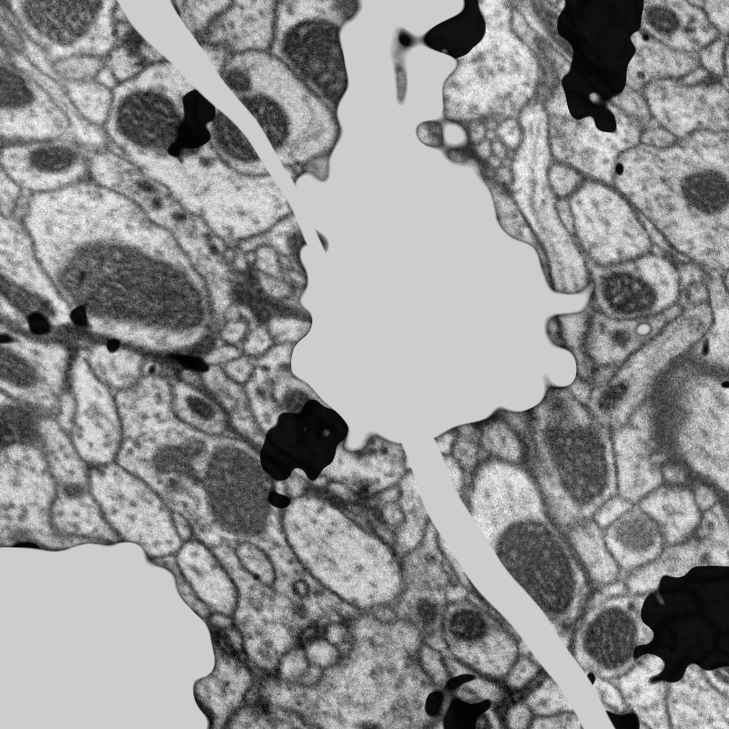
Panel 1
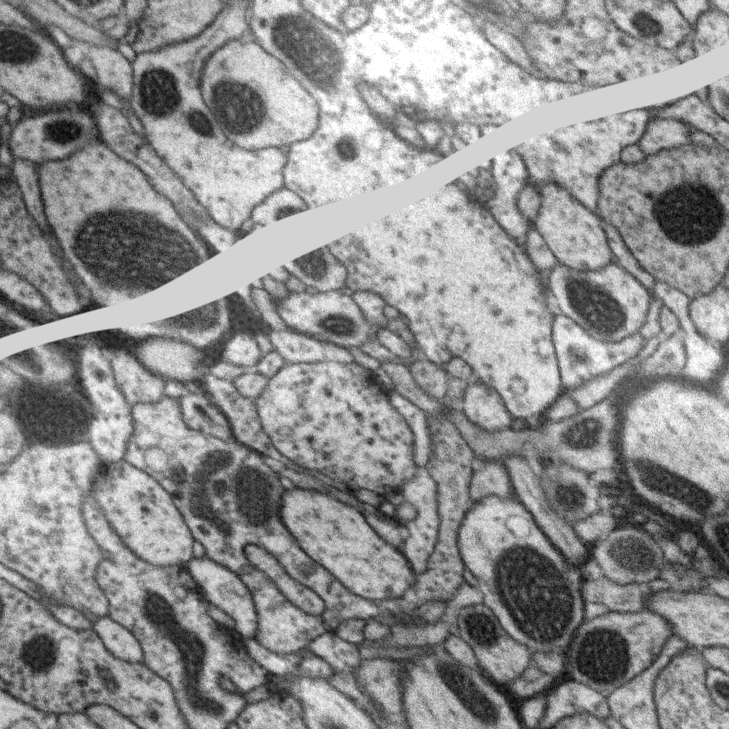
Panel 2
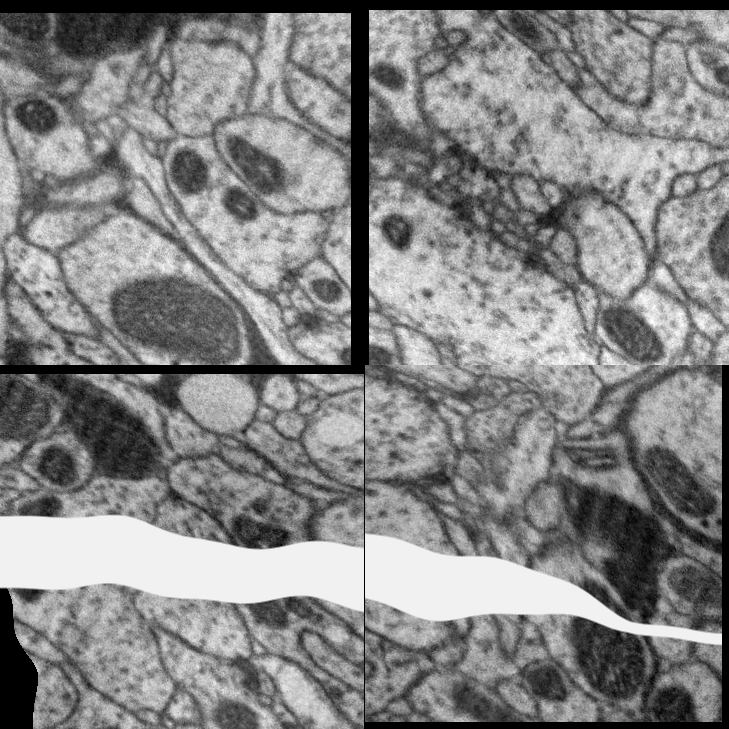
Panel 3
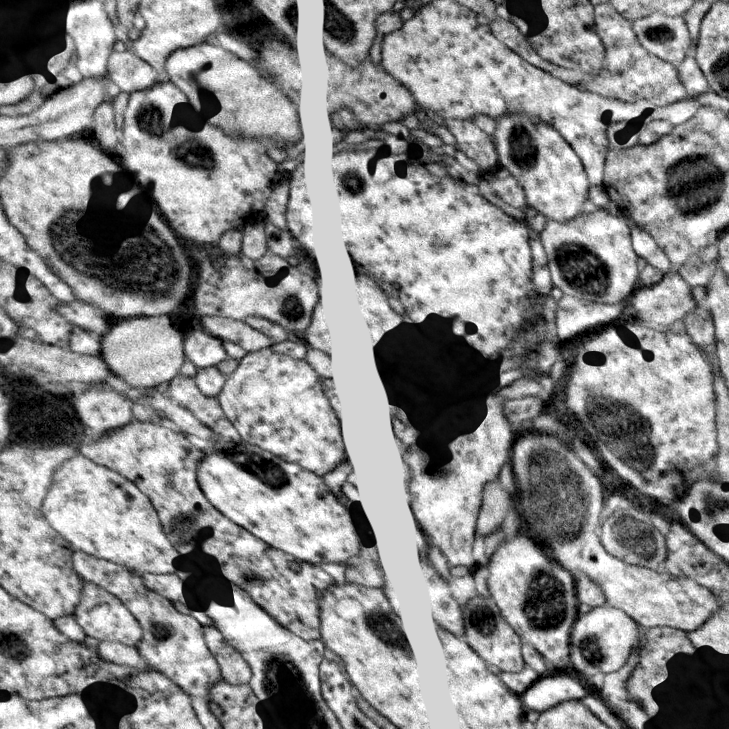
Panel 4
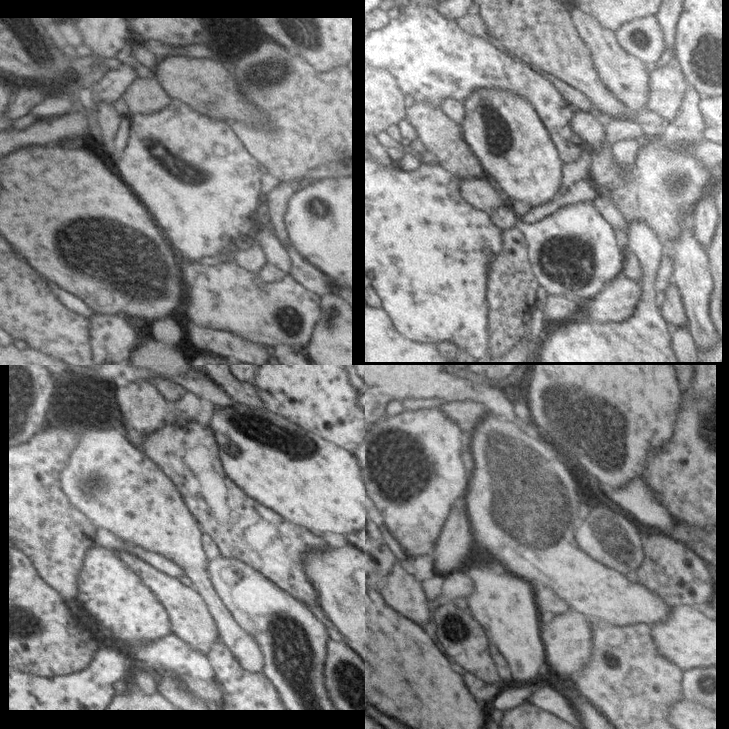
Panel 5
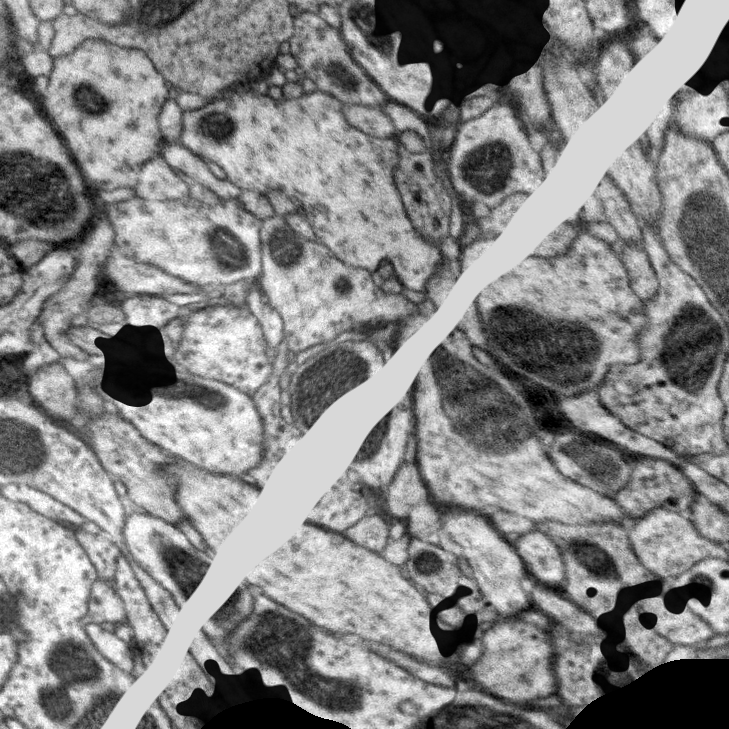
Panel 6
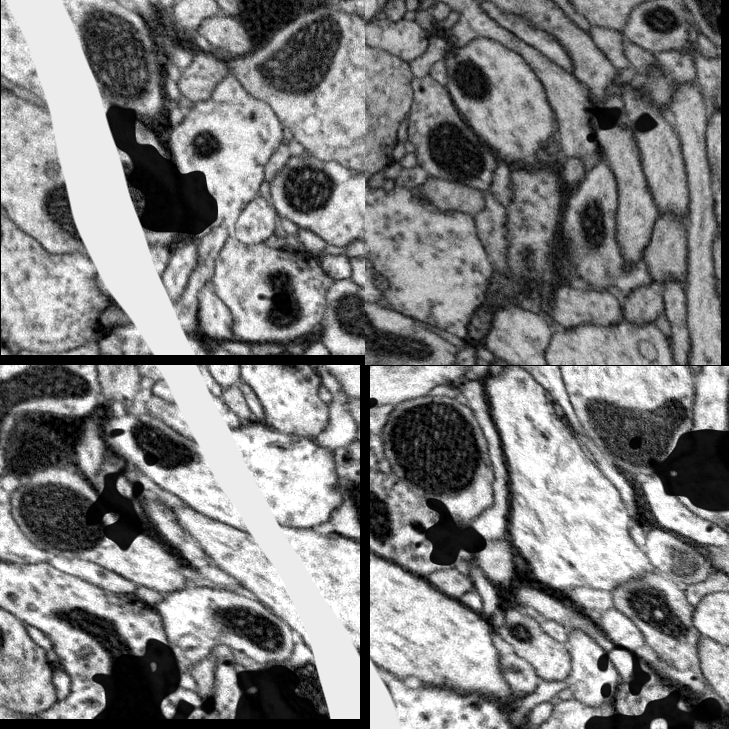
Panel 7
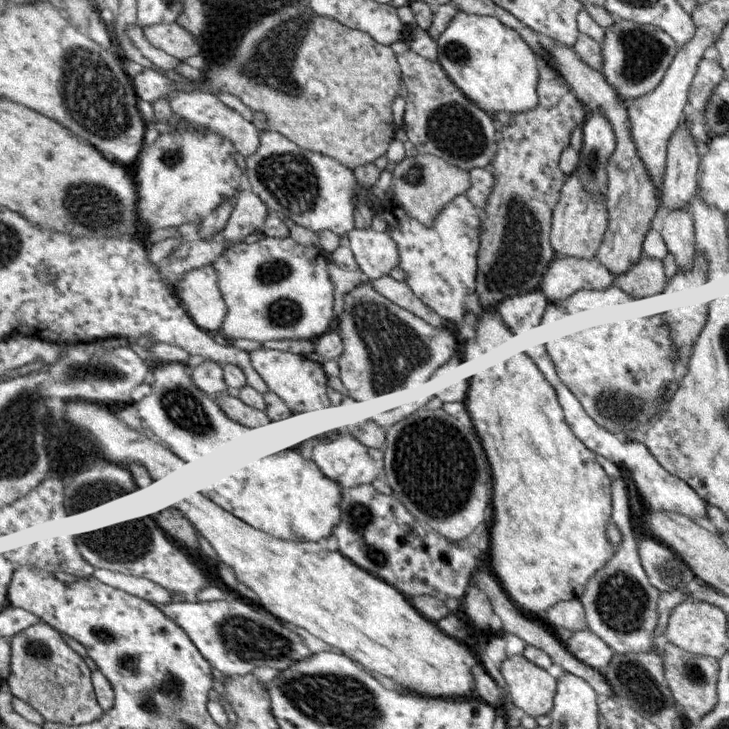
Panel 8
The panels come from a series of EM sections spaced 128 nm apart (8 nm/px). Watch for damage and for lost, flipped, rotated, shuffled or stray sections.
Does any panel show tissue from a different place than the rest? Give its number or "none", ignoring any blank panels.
none

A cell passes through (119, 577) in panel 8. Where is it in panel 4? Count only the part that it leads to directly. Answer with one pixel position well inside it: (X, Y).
(170, 586)

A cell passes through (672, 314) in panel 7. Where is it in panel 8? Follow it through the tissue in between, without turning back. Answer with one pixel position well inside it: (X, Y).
(678, 229)

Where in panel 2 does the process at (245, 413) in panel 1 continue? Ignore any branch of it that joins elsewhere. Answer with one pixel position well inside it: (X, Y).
(243, 415)

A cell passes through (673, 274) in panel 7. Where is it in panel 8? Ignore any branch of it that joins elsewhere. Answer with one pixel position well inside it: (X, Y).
(679, 183)

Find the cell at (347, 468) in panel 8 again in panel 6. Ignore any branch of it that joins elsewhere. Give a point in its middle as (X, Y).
(273, 328)

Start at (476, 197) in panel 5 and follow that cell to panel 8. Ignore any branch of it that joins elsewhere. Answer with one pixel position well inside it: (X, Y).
(424, 185)

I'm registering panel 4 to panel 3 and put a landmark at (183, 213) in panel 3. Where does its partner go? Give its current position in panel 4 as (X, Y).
(140, 152)

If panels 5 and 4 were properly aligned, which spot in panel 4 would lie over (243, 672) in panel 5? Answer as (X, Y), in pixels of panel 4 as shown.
(232, 692)

